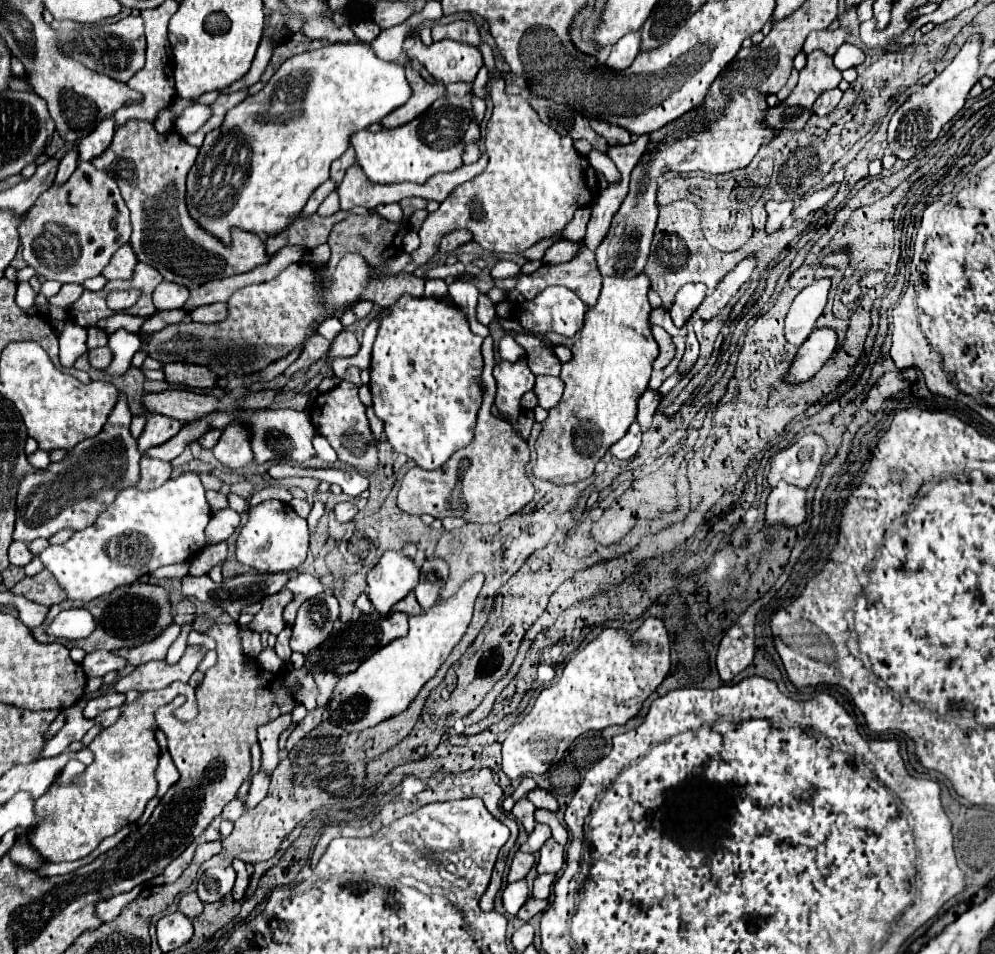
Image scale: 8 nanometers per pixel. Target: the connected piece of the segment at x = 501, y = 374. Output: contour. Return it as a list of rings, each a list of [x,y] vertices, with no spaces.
[[[520,357],[514,363],[500,361],[494,367],[494,379],[498,385],[496,391],[498,411],[502,417],[508,419],[508,423],[516,423],[522,413],[520,399],[534,387],[534,373],[528,369],[526,357]]]

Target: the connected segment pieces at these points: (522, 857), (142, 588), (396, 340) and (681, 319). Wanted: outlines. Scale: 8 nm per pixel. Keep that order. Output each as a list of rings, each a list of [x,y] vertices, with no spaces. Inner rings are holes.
[[[518,851],[512,859],[512,867],[510,867],[510,873],[508,873],[508,883],[524,879],[532,867],[534,867],[534,855]]]
[[[136,581],[136,583],[130,583],[130,585],[122,585],[118,589],[114,589],[112,593],[108,595],[102,595],[98,597],[96,601],[90,601],[90,603],[70,603],[70,601],[62,601],[58,605],[52,605],[50,607],[50,613],[44,621],[44,625],[32,629],[34,637],[40,641],[40,643],[50,643],[50,641],[58,641],[62,645],[66,645],[68,649],[70,647],[82,647],[86,653],[94,651],[94,649],[110,649],[110,651],[116,651],[116,649],[130,649],[130,647],[136,647],[136,645],[142,645],[146,641],[152,641],[154,637],[158,637],[168,625],[172,625],[172,603],[170,603],[170,593],[162,587],[162,585],[150,585],[150,583],[142,583],[142,581]],[[72,607],[82,607],[82,609],[88,609],[94,619],[96,619],[96,629],[92,631],[90,637],[86,639],[78,639],[78,641],[70,641],[70,639],[62,639],[62,637],[52,637],[46,633],[48,625],[54,621],[54,617],[64,611],[64,609],[72,609]]]
[[[400,297],[398,305],[382,317],[378,337],[372,349],[370,365],[370,391],[376,415],[384,421],[384,433],[390,445],[414,459],[422,469],[438,469],[450,459],[452,453],[468,445],[474,437],[476,413],[482,403],[482,391],[476,379],[482,373],[482,337],[474,335],[468,327],[464,313],[442,299]]]
[[[702,283],[684,285],[678,291],[676,301],[670,309],[670,315],[672,315],[672,321],[676,327],[684,327],[688,323],[690,313],[694,313],[694,309],[698,309],[698,305],[704,301],[704,291],[706,291],[706,285],[702,285]]]

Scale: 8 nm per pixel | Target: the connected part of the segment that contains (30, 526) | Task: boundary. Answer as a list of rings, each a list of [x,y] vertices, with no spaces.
[[[120,391],[118,393],[118,403],[112,409],[104,429],[88,439],[78,443],[74,449],[68,451],[66,459],[60,463],[50,463],[48,469],[40,473],[28,473],[18,489],[18,501],[16,501],[16,529],[14,529],[14,539],[30,543],[38,537],[50,539],[54,533],[60,529],[84,529],[96,521],[96,517],[114,501],[116,493],[134,485],[138,481],[138,461],[140,461],[140,451],[136,447],[136,439],[130,435],[130,421],[132,413],[126,401],[126,395]]]

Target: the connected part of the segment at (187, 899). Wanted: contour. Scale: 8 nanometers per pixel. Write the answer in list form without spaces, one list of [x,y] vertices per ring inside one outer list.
[[[192,891],[192,893],[184,893],[182,899],[180,899],[180,911],[188,917],[188,919],[194,919],[202,913],[204,909],[204,903],[198,899],[198,895]]]

